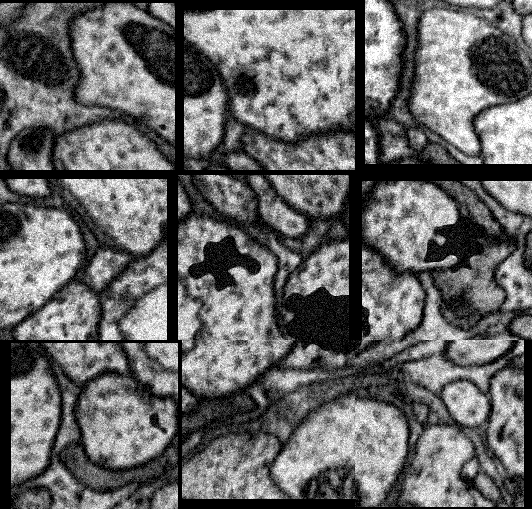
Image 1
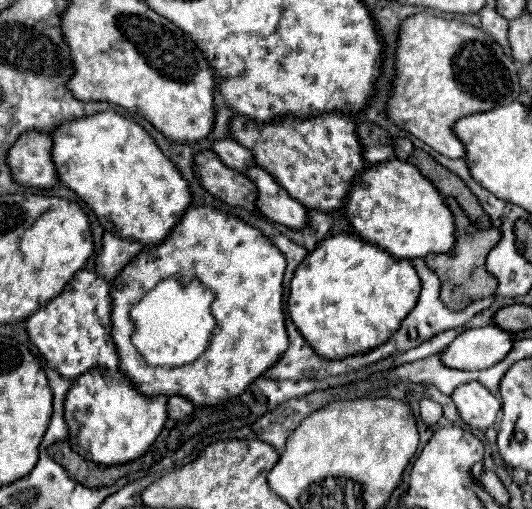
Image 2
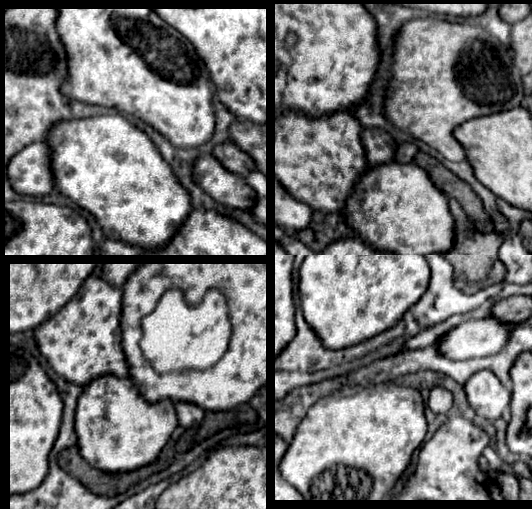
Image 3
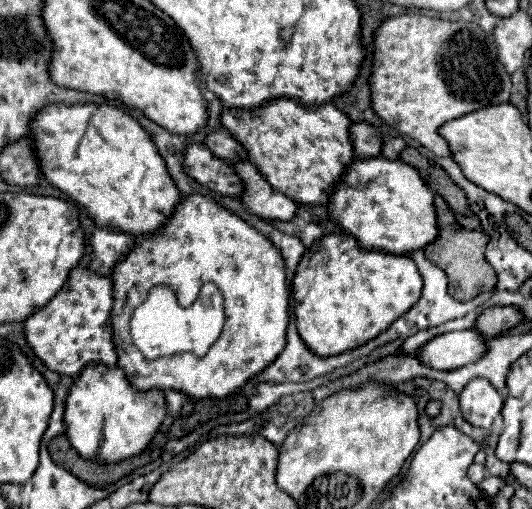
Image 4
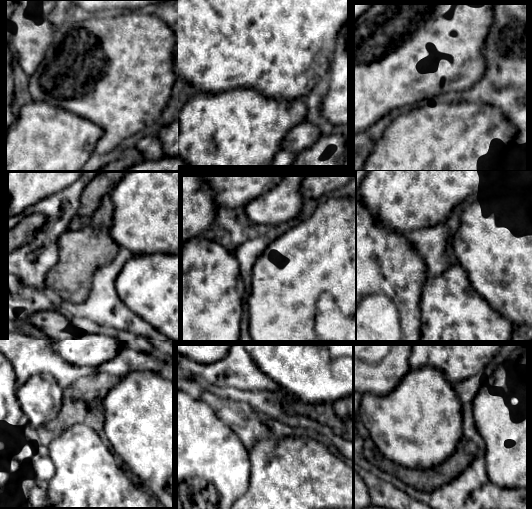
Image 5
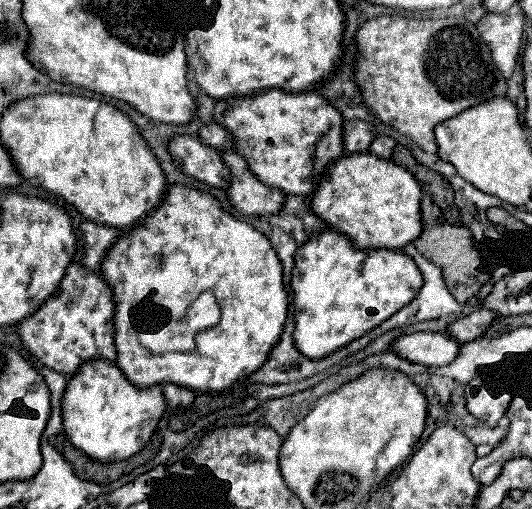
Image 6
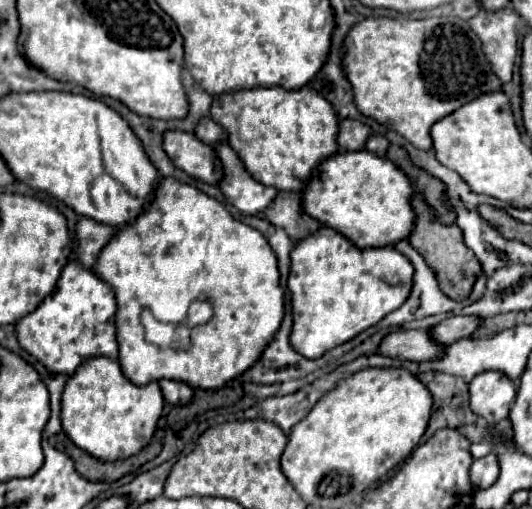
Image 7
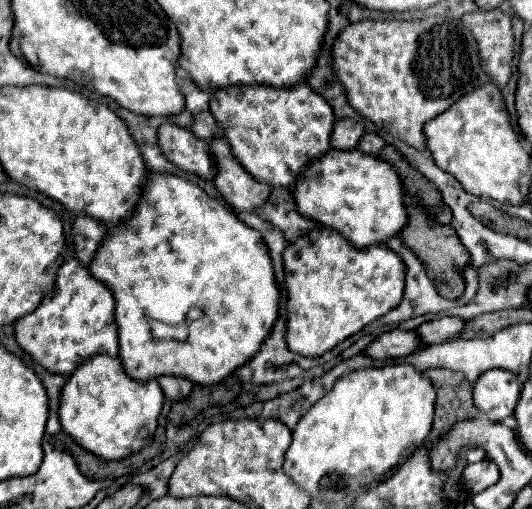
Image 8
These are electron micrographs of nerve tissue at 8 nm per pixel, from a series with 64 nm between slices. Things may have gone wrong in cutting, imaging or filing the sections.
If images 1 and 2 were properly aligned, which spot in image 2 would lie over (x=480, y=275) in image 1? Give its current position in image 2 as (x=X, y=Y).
(x=473, y=264)

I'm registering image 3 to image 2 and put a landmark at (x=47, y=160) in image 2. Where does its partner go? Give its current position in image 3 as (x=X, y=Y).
(x=52, y=168)

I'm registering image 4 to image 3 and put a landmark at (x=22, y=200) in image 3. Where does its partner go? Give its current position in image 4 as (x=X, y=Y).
(x=17, y=192)

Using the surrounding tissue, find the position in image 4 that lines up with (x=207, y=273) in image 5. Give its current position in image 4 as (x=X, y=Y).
(x=329, y=266)

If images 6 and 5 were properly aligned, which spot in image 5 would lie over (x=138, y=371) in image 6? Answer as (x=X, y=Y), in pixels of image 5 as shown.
(x=387, y=377)

